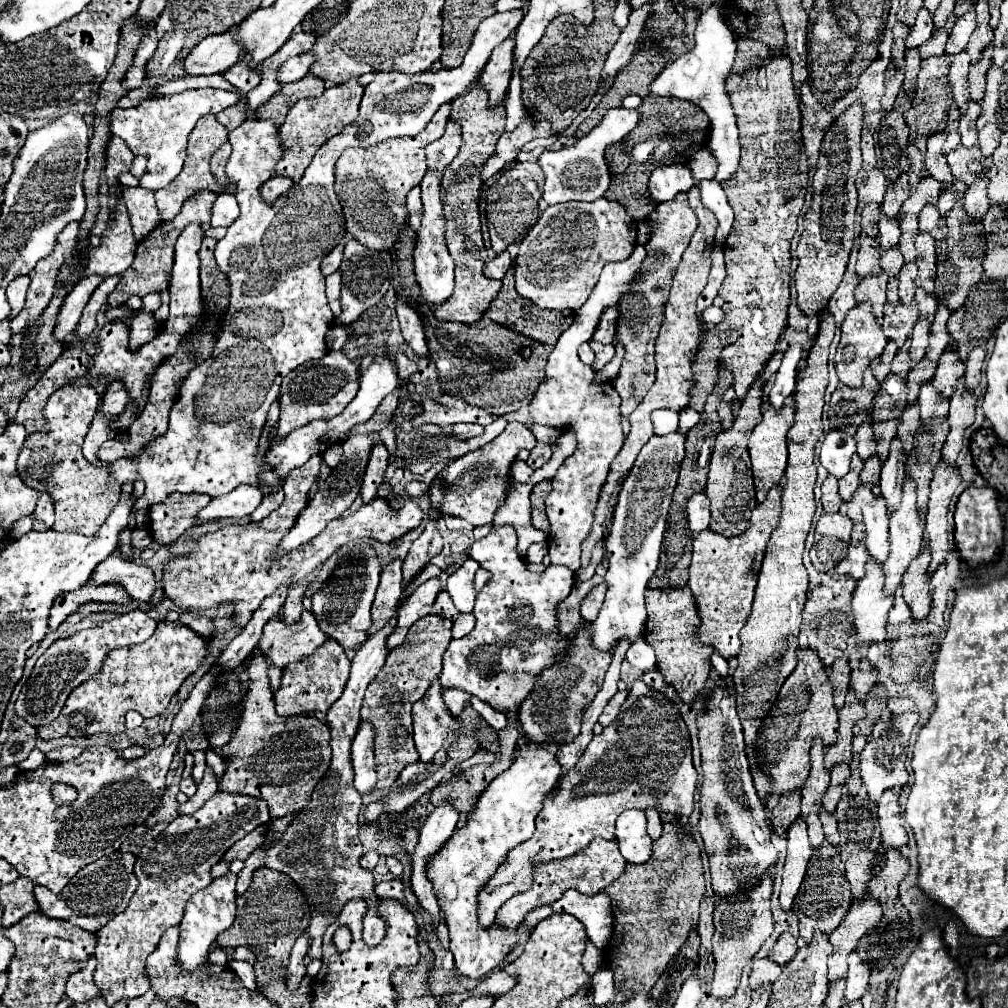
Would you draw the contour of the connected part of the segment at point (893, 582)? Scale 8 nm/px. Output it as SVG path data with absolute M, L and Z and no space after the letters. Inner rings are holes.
M907 477L903 483L901 503L891 513L891 523L889 523L891 553L883 563L883 571L887 577L885 581L887 595L893 595L897 591L909 563L919 555L923 543L923 529L925 527L915 501L915 481Z

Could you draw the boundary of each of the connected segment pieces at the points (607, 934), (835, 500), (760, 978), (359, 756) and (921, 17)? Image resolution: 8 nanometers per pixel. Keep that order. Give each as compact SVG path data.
M569 889L555 903L539 907L539 909L531 909L525 915L523 923L529 925L529 929L533 931L539 921L543 921L545 917L553 913L569 913L573 917L579 917L589 937L593 937L593 943L599 949L607 947L611 939L611 931L613 931L613 913L611 913L611 901L607 893L583 895L579 891Z
M829 475L829 477L823 481L821 491L823 491L823 497L821 497L823 511L825 511L825 513L837 513L839 507L841 507L841 503L843 503L843 499L841 499L839 493L837 493L837 479L835 479L833 475Z
M759 959L753 963L751 967L751 975L749 975L749 987L755 991L759 989L763 983L775 983L777 977L781 975L781 967L777 963L773 963L771 959Z
M363 721L359 725L359 731L351 747L351 759L353 759L353 769L355 769L353 785L361 795L373 793L375 783L377 783L375 761L373 761L373 737L375 737L373 725L369 721Z
M923 7L923 9L919 11L919 15L917 15L915 25L911 27L911 33L909 33L905 45L907 45L909 49L911 49L911 47L919 47L921 43L925 43L925 41L931 37L933 29L935 29L933 17L931 17L931 13L925 11L925 7Z

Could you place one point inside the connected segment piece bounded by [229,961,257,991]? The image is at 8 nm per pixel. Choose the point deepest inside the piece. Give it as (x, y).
(245, 971)

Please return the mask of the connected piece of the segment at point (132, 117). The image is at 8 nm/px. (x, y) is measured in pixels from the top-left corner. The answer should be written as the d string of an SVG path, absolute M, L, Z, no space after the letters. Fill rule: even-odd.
M195 89L195 91L183 91L179 95L165 95L159 99L143 101L139 107L133 109L117 109L111 113L111 131L119 135L127 147L135 155L145 155L147 171L139 179L139 185L143 189L157 191L161 187L167 187L183 169L185 161L185 147L187 137L193 131L195 123L207 115L207 113L219 113L231 105L235 105L239 97L235 93L227 93L223 89Z

